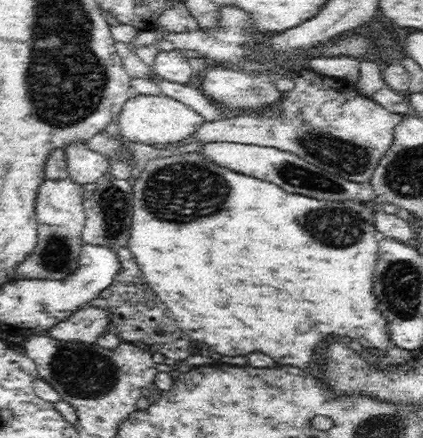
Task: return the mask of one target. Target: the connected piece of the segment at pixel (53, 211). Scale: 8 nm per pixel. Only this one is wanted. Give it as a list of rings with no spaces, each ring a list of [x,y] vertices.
[[[70,177],[61,180],[45,179],[41,182],[36,198],[38,240],[33,252],[16,268],[16,278],[44,278],[63,280],[75,274],[82,250],[82,228],[86,221],[83,207],[83,190]]]

